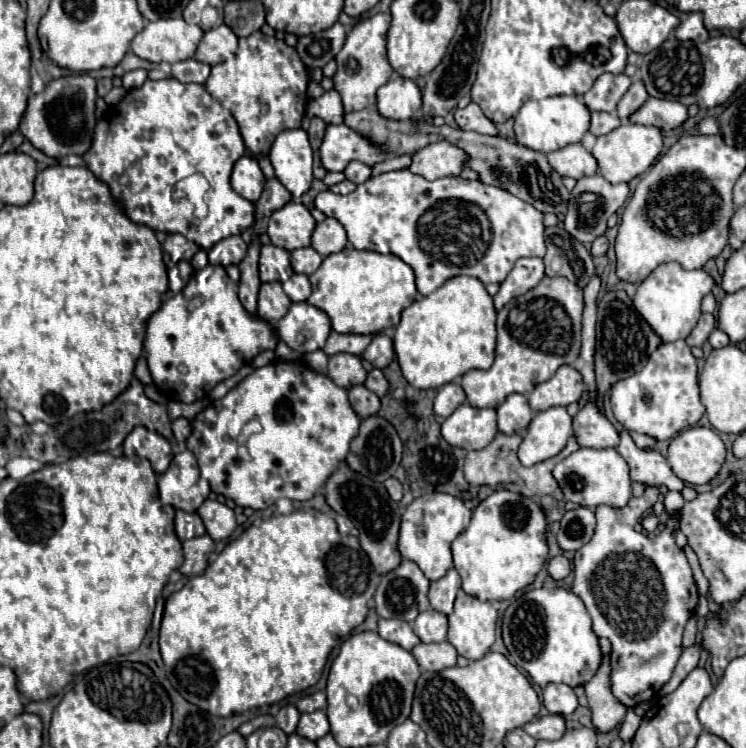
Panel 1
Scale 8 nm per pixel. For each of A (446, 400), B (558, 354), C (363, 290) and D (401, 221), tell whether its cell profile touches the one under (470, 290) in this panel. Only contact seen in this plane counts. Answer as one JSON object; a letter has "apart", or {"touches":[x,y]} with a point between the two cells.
{"A":{"touches":[448,382]},"B":{"touches":[495,352]},"C":{"touches":[401,313]},"D":{"touches":[450,278]}}

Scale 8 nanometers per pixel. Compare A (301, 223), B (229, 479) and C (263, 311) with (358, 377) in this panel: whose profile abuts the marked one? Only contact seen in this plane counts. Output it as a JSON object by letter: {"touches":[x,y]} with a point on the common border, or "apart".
{"A":"apart","B":{"touches":[335,382]},"C":"apart"}

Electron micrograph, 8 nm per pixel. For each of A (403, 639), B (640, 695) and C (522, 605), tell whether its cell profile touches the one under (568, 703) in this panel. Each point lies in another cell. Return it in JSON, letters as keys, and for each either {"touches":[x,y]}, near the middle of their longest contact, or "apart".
{"A":"apart","B":"apart","C":{"touches":[558,683]}}

